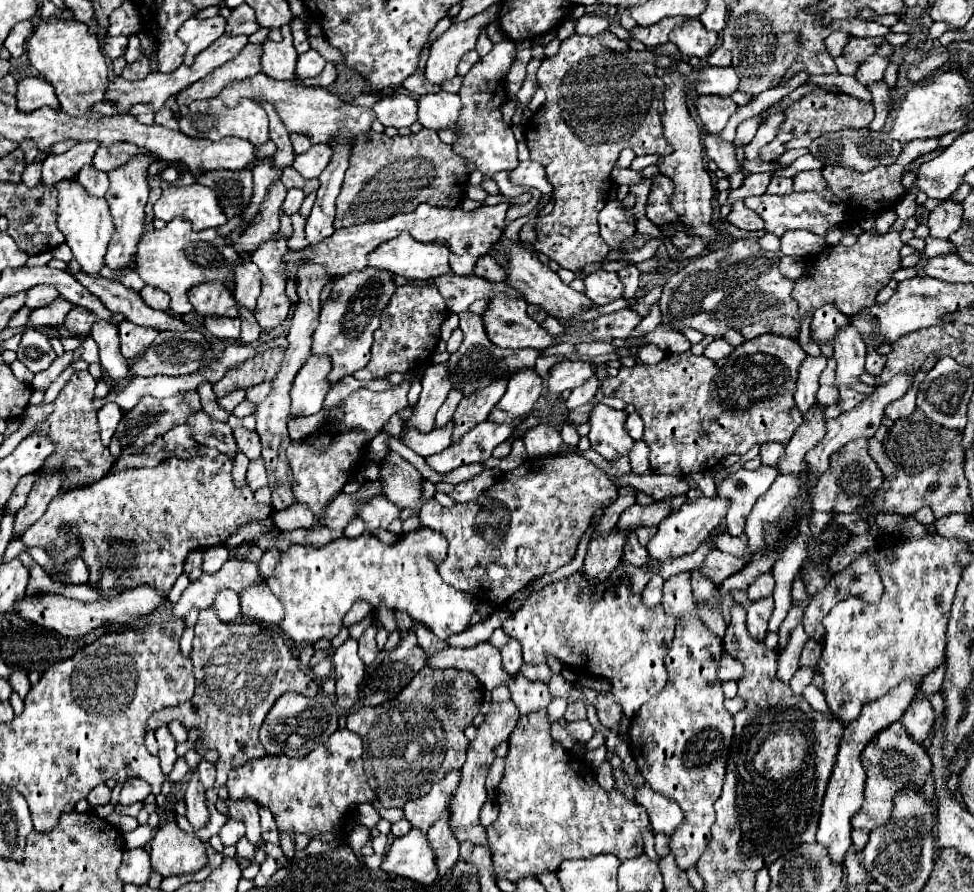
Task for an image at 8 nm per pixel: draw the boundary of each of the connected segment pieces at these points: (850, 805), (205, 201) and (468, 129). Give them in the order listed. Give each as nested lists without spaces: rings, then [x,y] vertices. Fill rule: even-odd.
[[[904,679],[898,687],[890,689],[886,695],[882,695],[882,699],[874,699],[874,701],[864,703],[864,707],[860,711],[860,717],[854,723],[848,723],[844,727],[846,733],[844,733],[842,743],[840,743],[840,751],[838,751],[838,757],[836,757],[836,765],[834,765],[832,777],[828,781],[828,789],[826,789],[826,795],[824,795],[824,803],[822,803],[822,811],[820,811],[820,821],[818,821],[818,833],[816,833],[816,843],[828,845],[830,859],[836,865],[840,865],[844,861],[844,855],[846,855],[846,851],[852,845],[850,819],[854,817],[854,813],[864,803],[866,771],[864,771],[862,761],[860,761],[862,749],[870,743],[870,739],[874,739],[876,733],[880,733],[882,729],[886,729],[892,723],[902,719],[904,711],[914,701],[918,685],[920,685],[920,679]]]
[[[200,183],[188,187],[170,187],[162,191],[162,197],[154,203],[154,217],[162,221],[172,221],[174,217],[186,217],[194,231],[220,227],[228,219],[222,213],[214,189]]]
[[[500,41],[494,43],[492,51],[482,57],[464,77],[462,91],[458,93],[462,99],[462,113],[460,113],[460,137],[454,141],[454,151],[458,151],[462,157],[474,161],[476,169],[484,177],[494,177],[500,171],[514,171],[518,167],[518,157],[516,157],[516,139],[514,133],[508,125],[502,123],[502,113],[500,105],[506,101],[506,73],[510,65],[516,59],[516,47],[510,41]]]

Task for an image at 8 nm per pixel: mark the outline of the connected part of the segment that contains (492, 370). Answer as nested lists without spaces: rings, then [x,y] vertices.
[[[470,311],[460,313],[460,329],[464,331],[464,341],[456,353],[450,355],[448,359],[448,369],[450,369],[450,383],[452,389],[458,389],[464,393],[464,397],[478,393],[480,389],[492,385],[492,381],[498,379],[510,379],[514,371],[524,369],[524,367],[534,367],[536,359],[541,355],[541,350],[533,348],[523,349],[502,349],[494,343],[490,343],[482,315],[474,315]]]

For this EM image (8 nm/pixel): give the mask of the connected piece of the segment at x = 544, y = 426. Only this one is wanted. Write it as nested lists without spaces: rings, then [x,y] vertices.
[[[546,421],[527,431],[522,440],[530,458],[557,454],[564,446],[560,432]]]

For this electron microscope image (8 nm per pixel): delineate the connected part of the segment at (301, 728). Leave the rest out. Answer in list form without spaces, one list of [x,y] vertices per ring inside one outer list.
[[[284,693],[268,711],[260,727],[260,741],[266,747],[268,755],[306,757],[318,745],[326,743],[336,729],[338,729],[338,711],[326,693],[318,693],[316,697]]]

